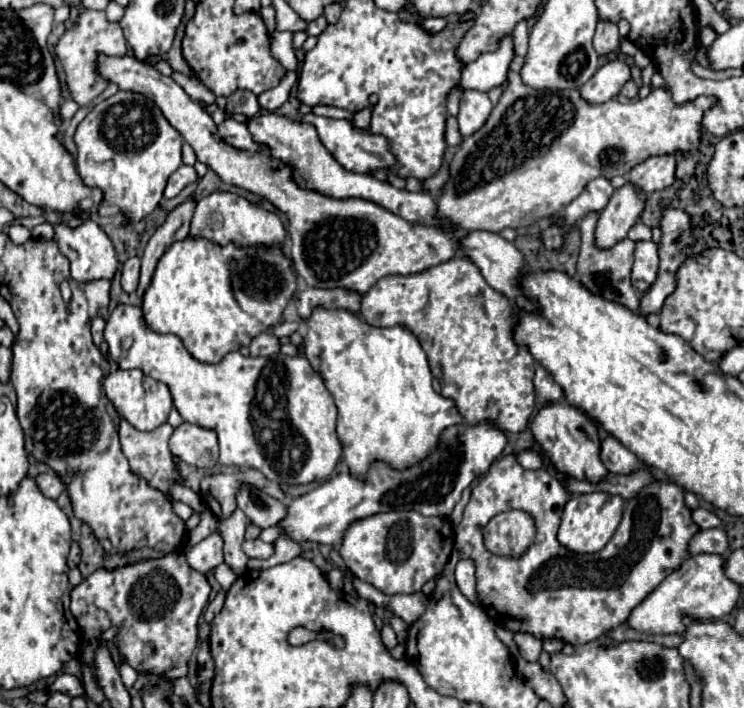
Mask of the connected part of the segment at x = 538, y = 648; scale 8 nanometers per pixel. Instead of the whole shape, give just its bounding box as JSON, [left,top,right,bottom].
[514,633,542,661]

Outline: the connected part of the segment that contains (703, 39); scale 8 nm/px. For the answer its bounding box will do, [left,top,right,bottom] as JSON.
[698,27,718,48]

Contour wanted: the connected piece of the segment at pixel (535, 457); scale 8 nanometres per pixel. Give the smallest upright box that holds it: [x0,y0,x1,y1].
[516,450,543,470]

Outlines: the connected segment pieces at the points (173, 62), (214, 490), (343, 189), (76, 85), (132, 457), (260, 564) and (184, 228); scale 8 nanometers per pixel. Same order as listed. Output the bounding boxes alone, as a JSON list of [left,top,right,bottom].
[[168,23,192,77],[200,469,284,519],[246,113,444,225],[56,9,126,107],[120,419,184,495],[248,533,302,570],[136,199,194,299]]

